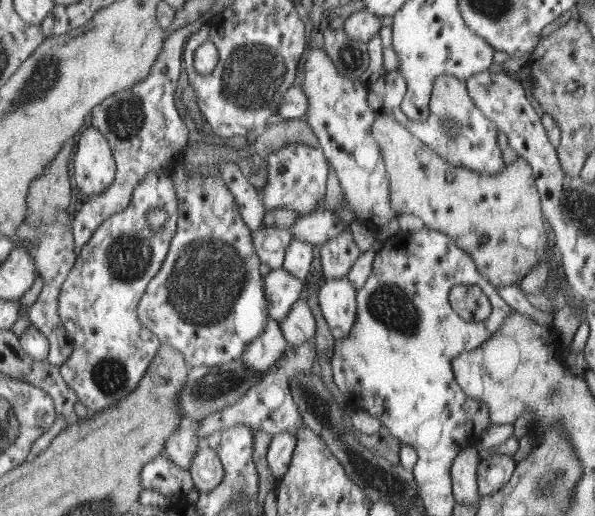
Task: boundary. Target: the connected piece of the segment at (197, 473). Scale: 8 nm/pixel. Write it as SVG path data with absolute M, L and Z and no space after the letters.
M202 443L197 457L190 464L189 469L195 488L201 493L210 493L218 484L222 484L225 477L224 463L218 457L217 450Z

